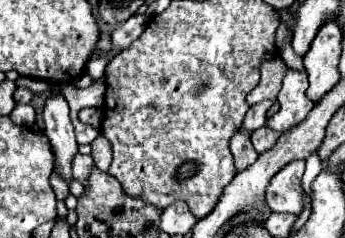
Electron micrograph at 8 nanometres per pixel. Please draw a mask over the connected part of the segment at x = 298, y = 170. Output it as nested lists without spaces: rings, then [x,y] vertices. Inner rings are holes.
[[[291,161],[289,165],[281,167],[273,181],[267,185],[267,203],[273,211],[289,211],[301,213],[303,211],[303,187],[301,177],[305,171],[305,161]]]

